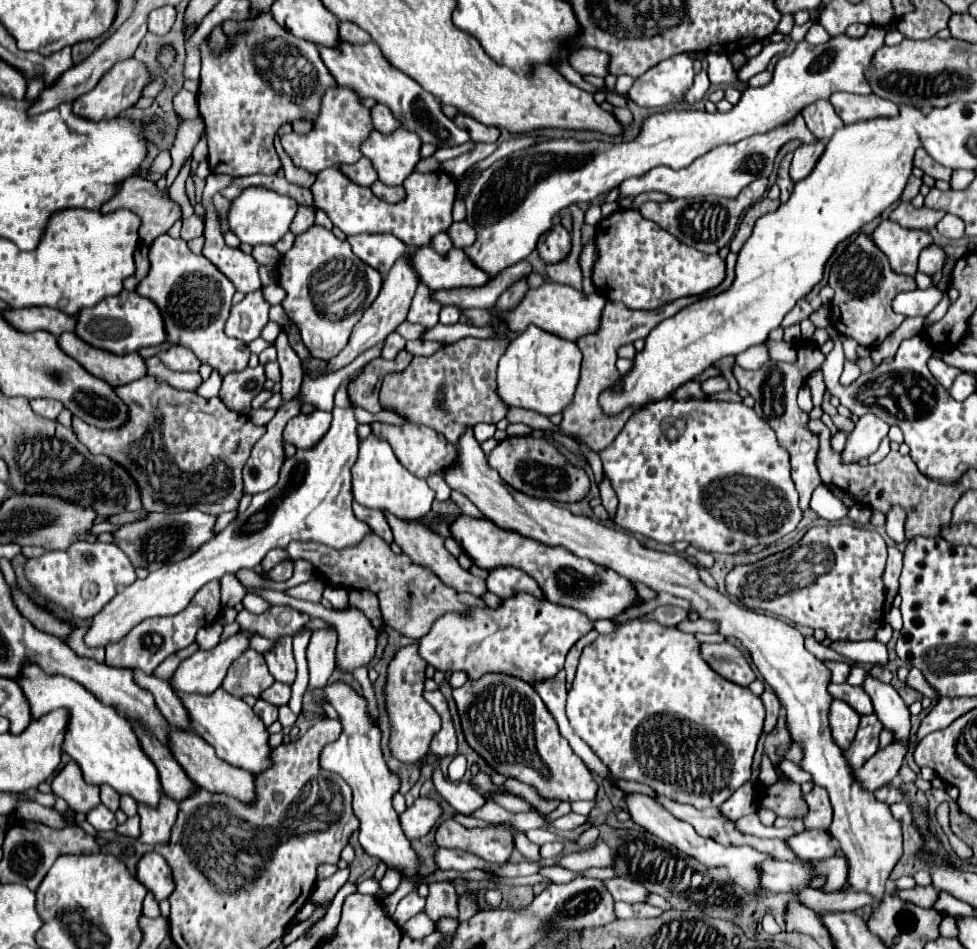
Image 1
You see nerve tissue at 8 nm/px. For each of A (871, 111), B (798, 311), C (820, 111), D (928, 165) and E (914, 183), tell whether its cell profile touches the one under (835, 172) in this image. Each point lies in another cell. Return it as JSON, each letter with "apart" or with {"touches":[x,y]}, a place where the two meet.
{"A":{"touches":[874,118]},"B":{"touches":[790,309]},"C":{"touches":[835,132]},"D":{"touches":[913,155]},"E":{"touches":[905,186]}}

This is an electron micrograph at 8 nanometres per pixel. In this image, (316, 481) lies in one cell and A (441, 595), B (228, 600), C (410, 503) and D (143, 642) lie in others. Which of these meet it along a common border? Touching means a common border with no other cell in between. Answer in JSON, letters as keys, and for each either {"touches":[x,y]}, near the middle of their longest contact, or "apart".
{"A":{"touches":[327,544]},"B":{"touches":[226,574]},"C":{"touches":[351,472]},"D":{"touches":[162,615]}}

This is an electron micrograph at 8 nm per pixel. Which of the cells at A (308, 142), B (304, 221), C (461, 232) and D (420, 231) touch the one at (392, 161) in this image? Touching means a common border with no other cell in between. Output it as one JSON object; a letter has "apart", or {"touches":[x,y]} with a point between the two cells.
{"A":{"touches":[364,141]},"B":"apart","C":"apart","D":{"touches":[408,177]}}

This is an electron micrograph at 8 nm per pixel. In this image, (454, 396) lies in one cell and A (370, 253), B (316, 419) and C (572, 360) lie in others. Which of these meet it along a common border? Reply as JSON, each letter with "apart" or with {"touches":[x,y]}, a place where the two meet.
{"A":"apart","B":"apart","C":{"touches":[496,378]}}

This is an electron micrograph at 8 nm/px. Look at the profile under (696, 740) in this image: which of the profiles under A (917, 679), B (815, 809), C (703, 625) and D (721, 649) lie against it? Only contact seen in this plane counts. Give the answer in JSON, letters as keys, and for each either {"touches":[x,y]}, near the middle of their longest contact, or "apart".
{"A":"apart","B":"apart","C":{"touches":[683,631]},"D":{"touches":[718,672]}}

